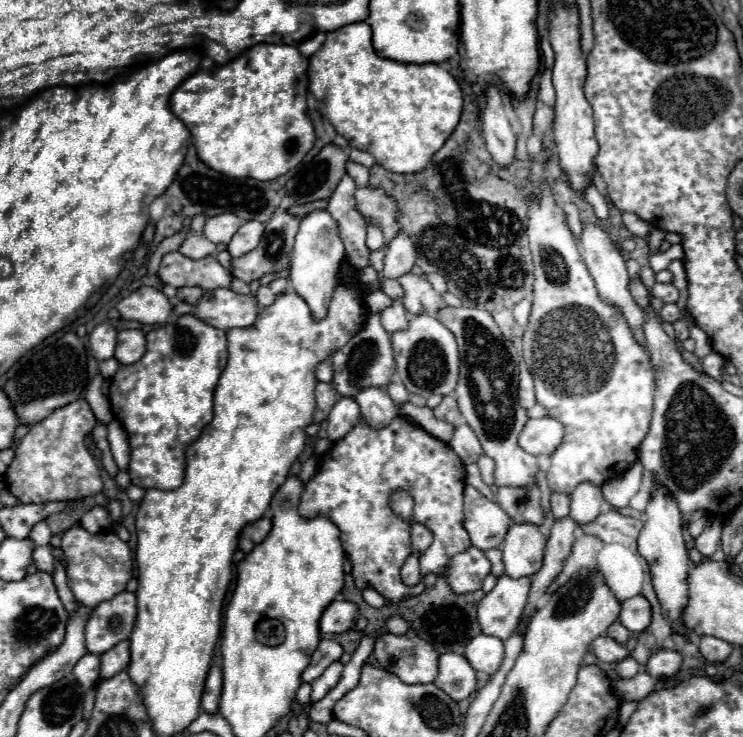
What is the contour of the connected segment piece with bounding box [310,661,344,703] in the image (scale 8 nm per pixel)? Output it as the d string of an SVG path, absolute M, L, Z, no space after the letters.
M336 661L336 663L332 663L318 679L314 679L312 681L312 703L314 701L320 701L330 689L334 689L334 685L338 683L338 679L340 679L340 675L342 675L342 663L340 661Z

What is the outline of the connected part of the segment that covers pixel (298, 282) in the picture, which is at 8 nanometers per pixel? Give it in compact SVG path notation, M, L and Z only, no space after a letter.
M316 209L310 215L306 215L300 223L300 229L296 233L294 247L290 253L288 279L290 279L290 287L310 305L312 315L316 319L322 319L326 315L326 309L336 285L336 271L342 259L344 259L344 243L340 241L338 225L330 217L330 213L326 209Z

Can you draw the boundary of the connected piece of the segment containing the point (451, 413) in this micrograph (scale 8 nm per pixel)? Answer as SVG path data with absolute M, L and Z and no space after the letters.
M446 395L446 397L442 399L442 403L440 403L438 407L434 407L432 411L434 411L434 417L436 417L436 419L446 421L446 423L456 423L458 417L460 417L456 399L454 399L452 395Z

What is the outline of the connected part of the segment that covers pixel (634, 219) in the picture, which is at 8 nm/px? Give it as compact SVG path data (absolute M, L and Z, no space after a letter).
M622 213L622 221L624 221L624 227L632 235L638 235L642 239L646 239L648 233L652 231L652 225L648 225L648 221L644 221L642 217L638 217L636 213Z

